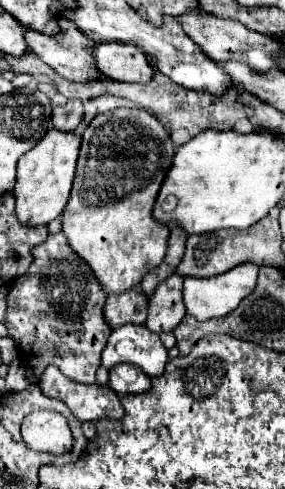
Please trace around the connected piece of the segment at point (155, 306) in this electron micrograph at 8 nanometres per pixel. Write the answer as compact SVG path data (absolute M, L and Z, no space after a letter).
M173 274L173 278L161 282L155 294L149 298L149 314L145 326L155 332L173 332L181 318L185 316L185 304L181 298L183 278Z

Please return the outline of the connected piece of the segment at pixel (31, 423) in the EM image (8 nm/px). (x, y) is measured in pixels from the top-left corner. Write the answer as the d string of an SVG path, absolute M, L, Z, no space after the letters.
M39 410L29 414L23 420L21 426L23 440L29 444L29 448L37 452L53 452L53 454L63 454L71 450L73 438L67 420L49 410Z

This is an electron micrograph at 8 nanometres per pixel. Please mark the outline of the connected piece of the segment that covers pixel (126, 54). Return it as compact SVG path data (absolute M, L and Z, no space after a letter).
M111 42L95 48L97 68L111 80L119 82L149 82L151 64L143 50L131 44Z

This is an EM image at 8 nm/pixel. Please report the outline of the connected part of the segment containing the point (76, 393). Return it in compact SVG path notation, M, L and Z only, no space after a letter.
M47 366L39 378L39 388L45 396L57 398L67 404L73 416L81 422L97 420L119 420L125 410L119 402L119 396L109 386L99 384L81 384L61 374L57 366Z

